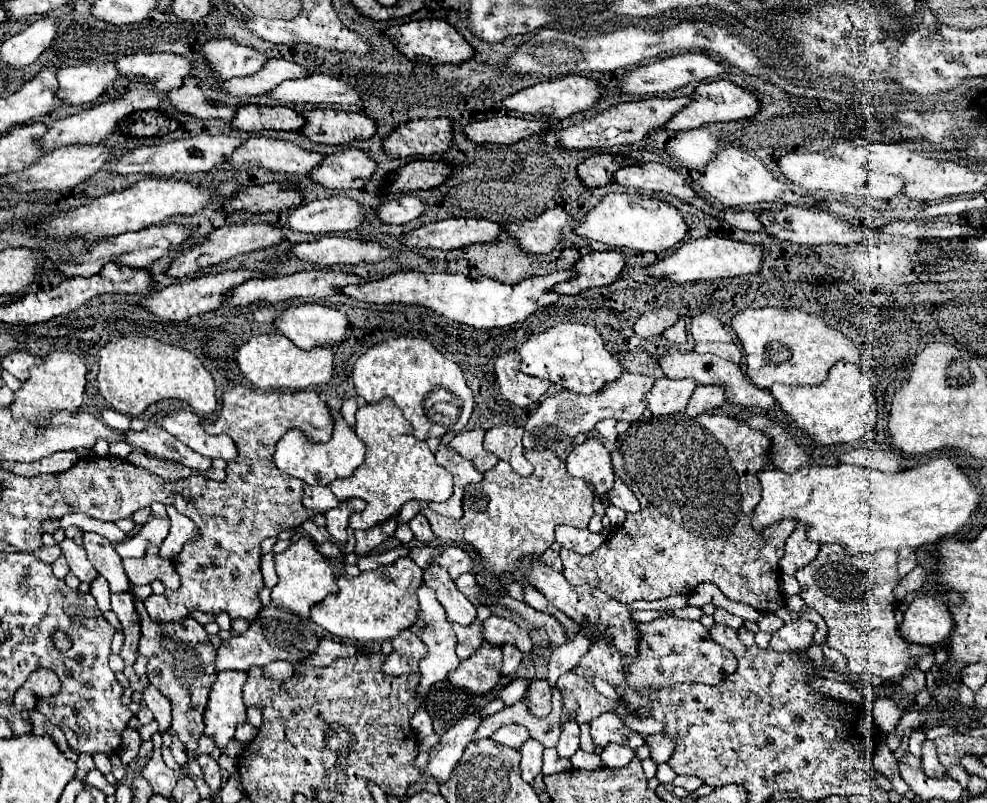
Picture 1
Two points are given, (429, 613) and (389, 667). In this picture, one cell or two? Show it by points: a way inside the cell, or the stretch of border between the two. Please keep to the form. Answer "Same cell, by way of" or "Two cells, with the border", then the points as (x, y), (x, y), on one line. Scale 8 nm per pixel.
Two cells, with the border (411, 628), (413, 634), (416, 634), (422, 640), (422, 643), (424, 643), (426, 650), (425, 657), (421, 658), (421, 661), (419, 662), (419, 673)

